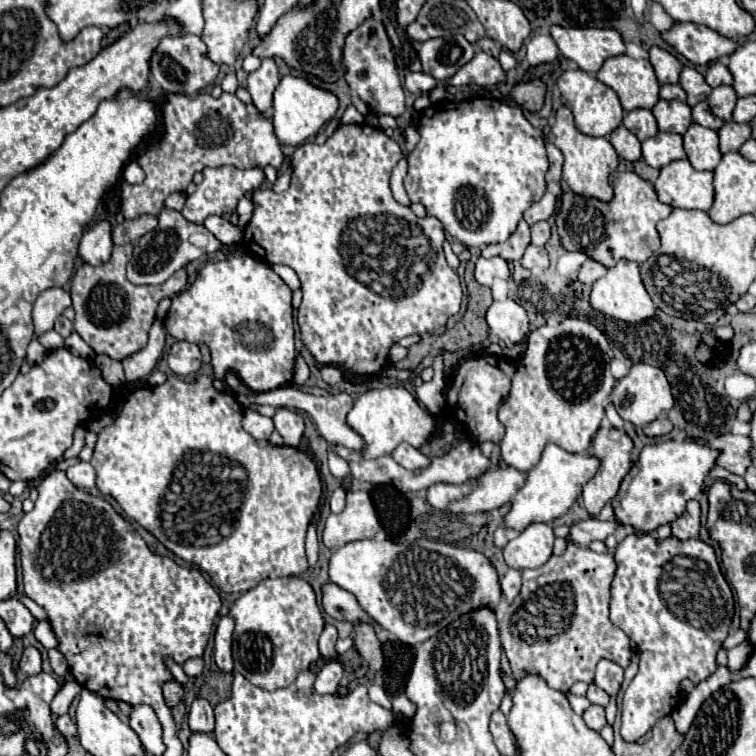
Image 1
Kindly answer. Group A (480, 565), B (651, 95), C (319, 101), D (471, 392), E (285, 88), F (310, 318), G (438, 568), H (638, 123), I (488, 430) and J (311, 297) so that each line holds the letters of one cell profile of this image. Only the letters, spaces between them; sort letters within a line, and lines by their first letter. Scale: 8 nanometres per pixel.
A G
B
C E
D I
F J
H

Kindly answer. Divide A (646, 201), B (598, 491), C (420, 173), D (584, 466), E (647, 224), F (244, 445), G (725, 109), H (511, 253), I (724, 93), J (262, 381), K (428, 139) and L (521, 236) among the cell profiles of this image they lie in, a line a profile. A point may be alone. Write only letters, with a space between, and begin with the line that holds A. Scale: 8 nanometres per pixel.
A E
B
C K
D
F
G I
H L
J

